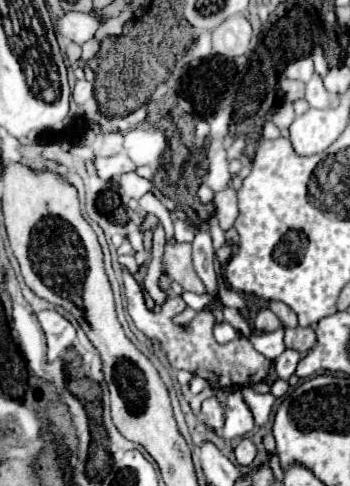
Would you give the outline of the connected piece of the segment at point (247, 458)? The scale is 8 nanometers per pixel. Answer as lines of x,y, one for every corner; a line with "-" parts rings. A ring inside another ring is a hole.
245,437
245,439
241,439
241,441
237,443
237,447
235,447
235,457
237,457
237,463
239,463
239,465
249,467
249,465
253,463
255,455
257,455
257,449
255,449
255,445
253,445
251,439

